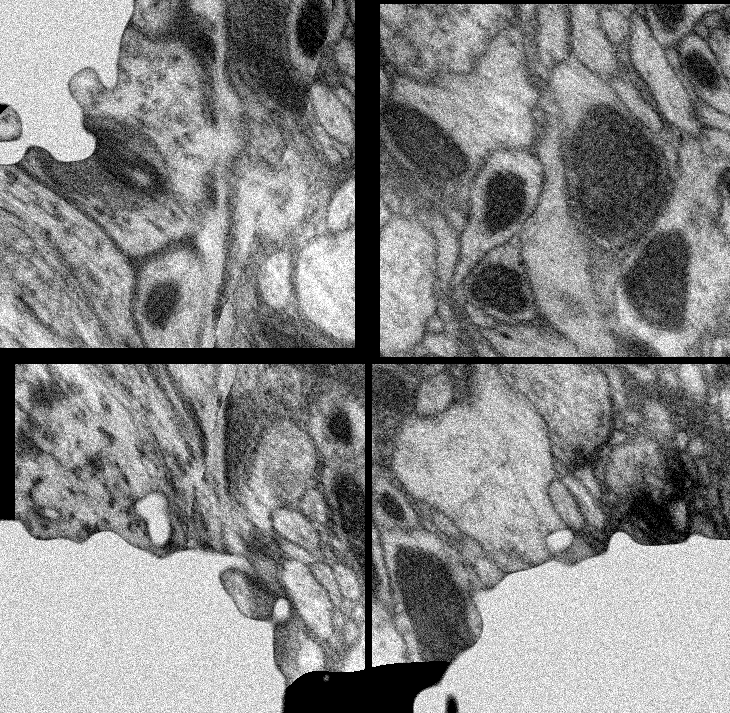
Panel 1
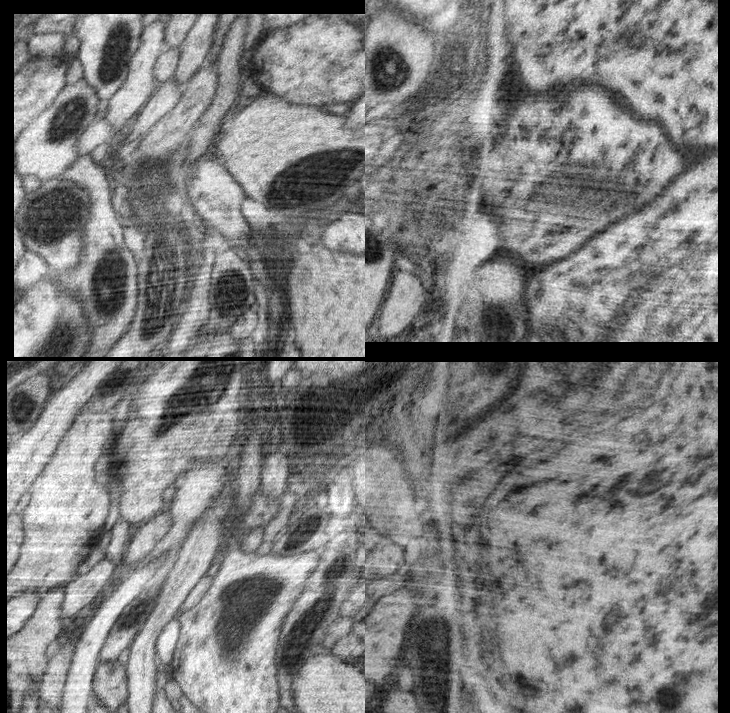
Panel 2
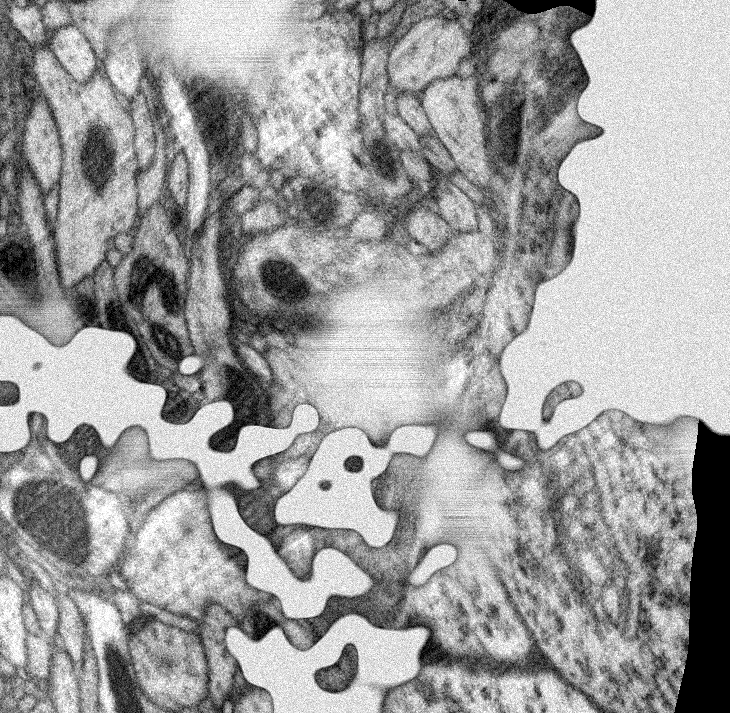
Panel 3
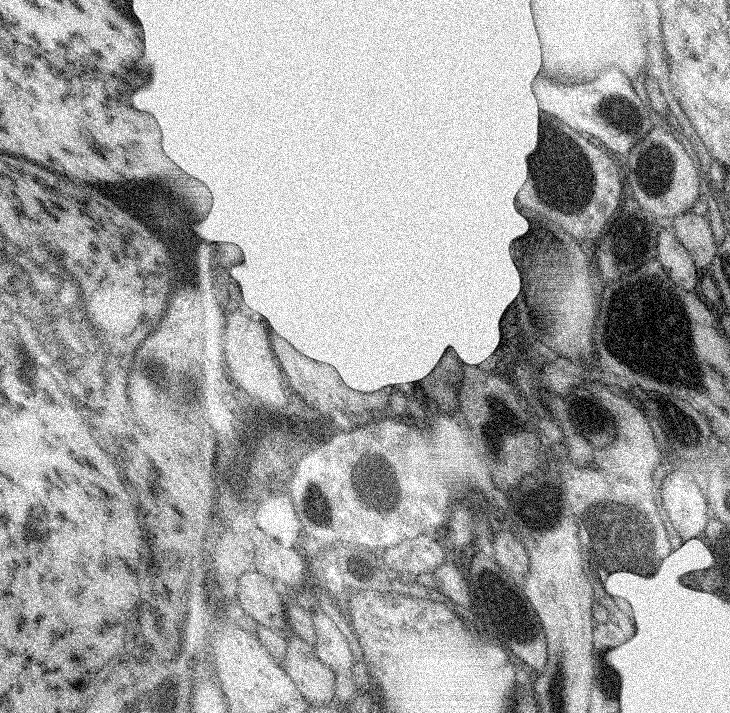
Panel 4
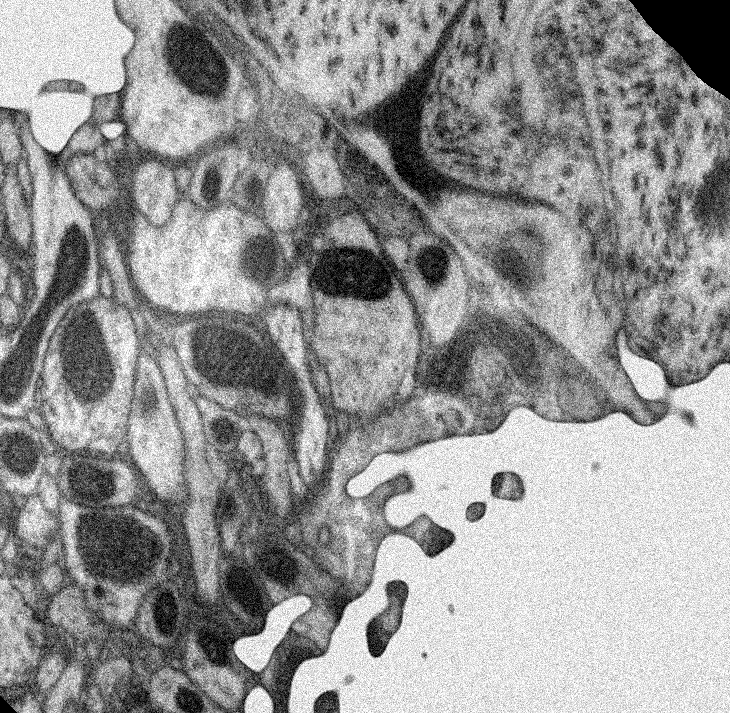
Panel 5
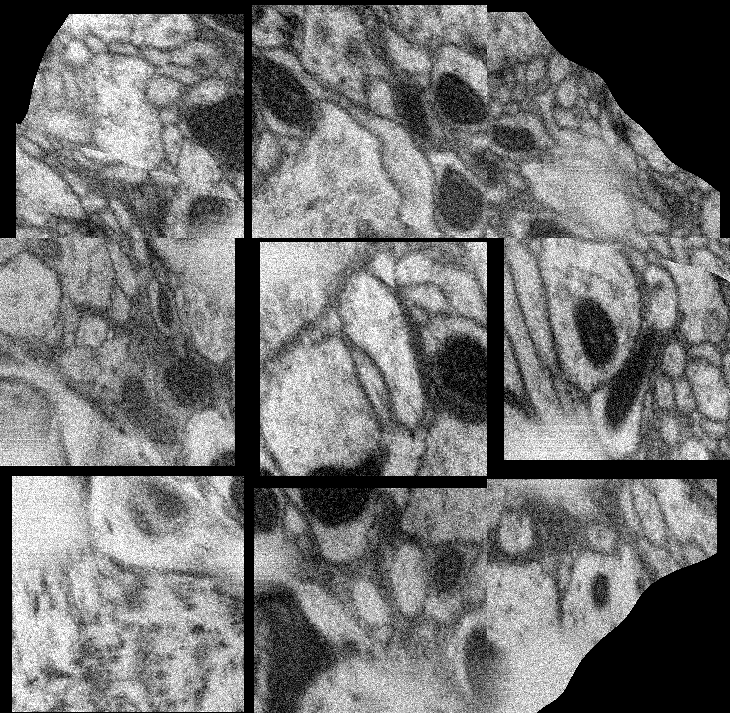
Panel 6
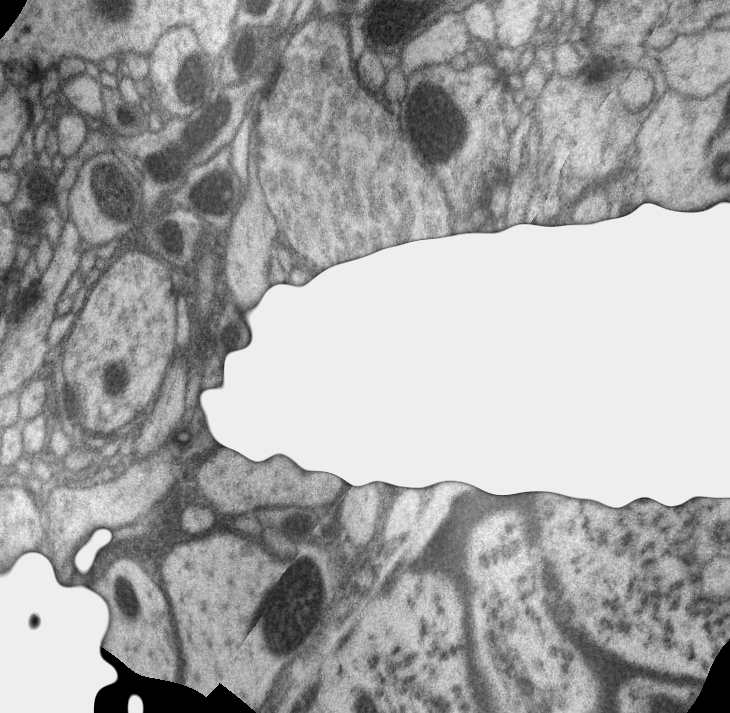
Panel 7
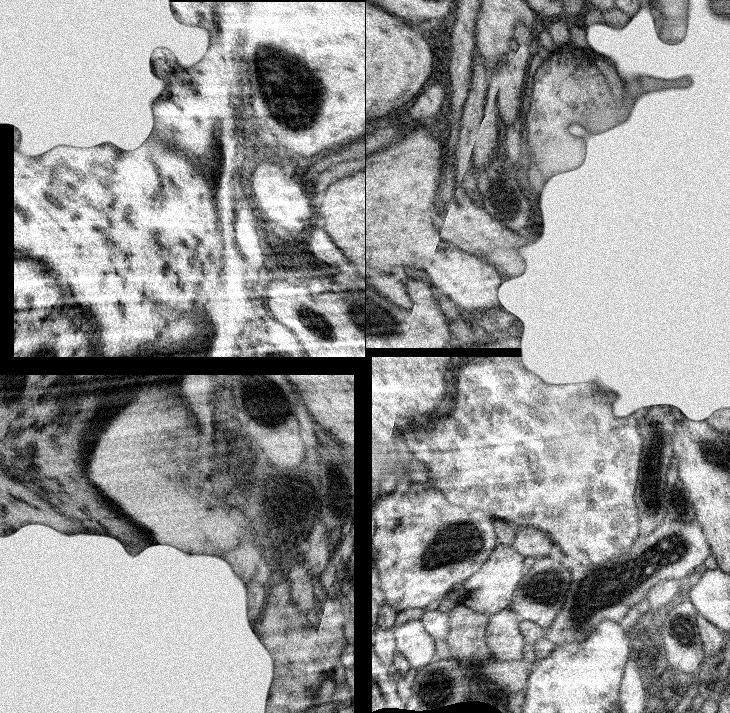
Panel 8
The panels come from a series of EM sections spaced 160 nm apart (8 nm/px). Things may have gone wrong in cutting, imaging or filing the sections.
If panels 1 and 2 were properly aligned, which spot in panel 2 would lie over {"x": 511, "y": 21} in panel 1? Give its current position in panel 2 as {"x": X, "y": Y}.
{"x": 247, "y": 68}

